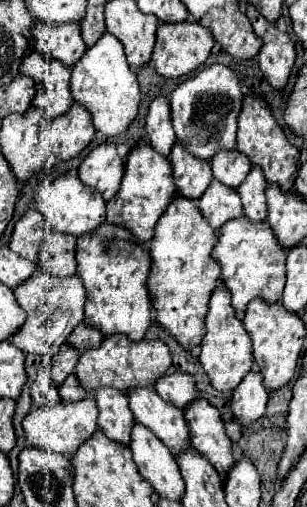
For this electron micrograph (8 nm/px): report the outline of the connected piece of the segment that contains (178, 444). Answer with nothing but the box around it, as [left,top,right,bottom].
[128,389,188,455]

